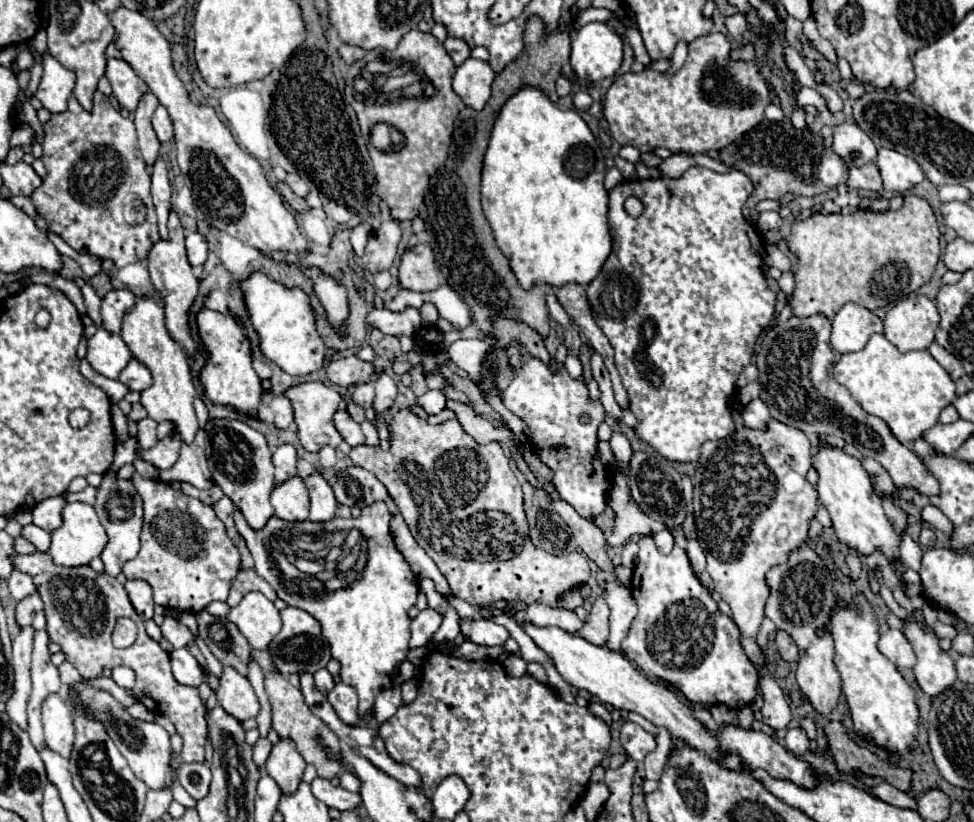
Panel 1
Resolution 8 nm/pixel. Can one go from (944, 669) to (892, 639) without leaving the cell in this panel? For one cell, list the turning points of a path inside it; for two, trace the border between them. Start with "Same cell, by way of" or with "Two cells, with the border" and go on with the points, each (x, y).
Two cells, with the border (903, 631), (904, 635), (911, 641), (912, 649), (914, 650), (914, 653), (917, 657), (917, 661), (914, 665), (913, 670)

